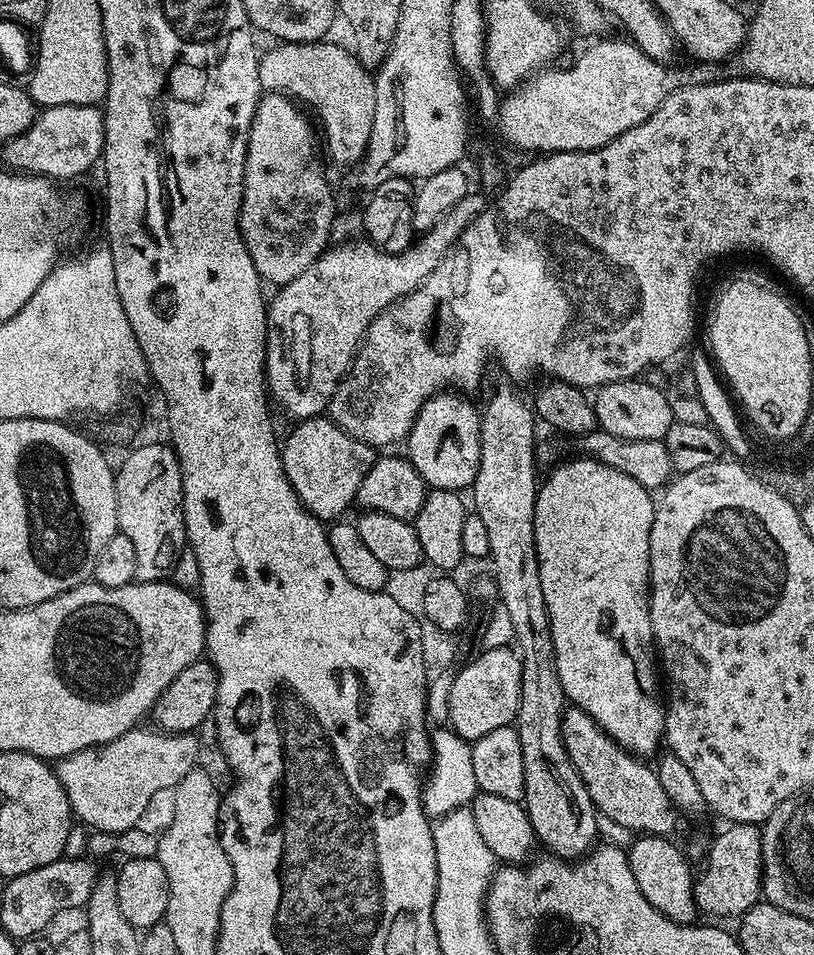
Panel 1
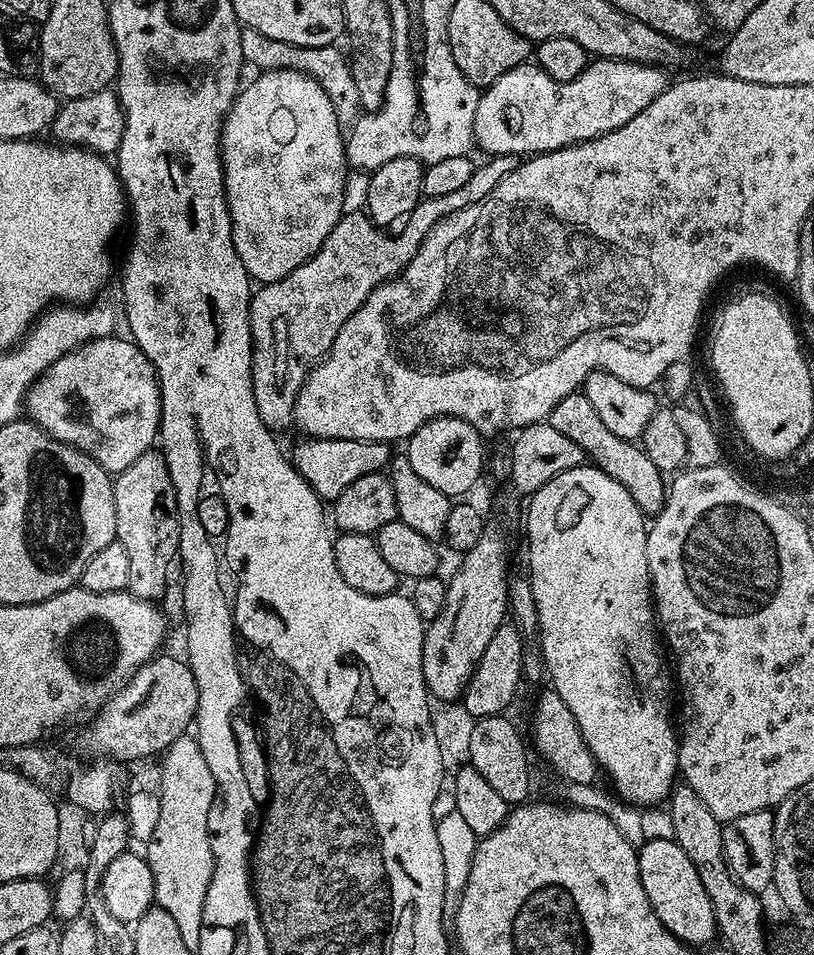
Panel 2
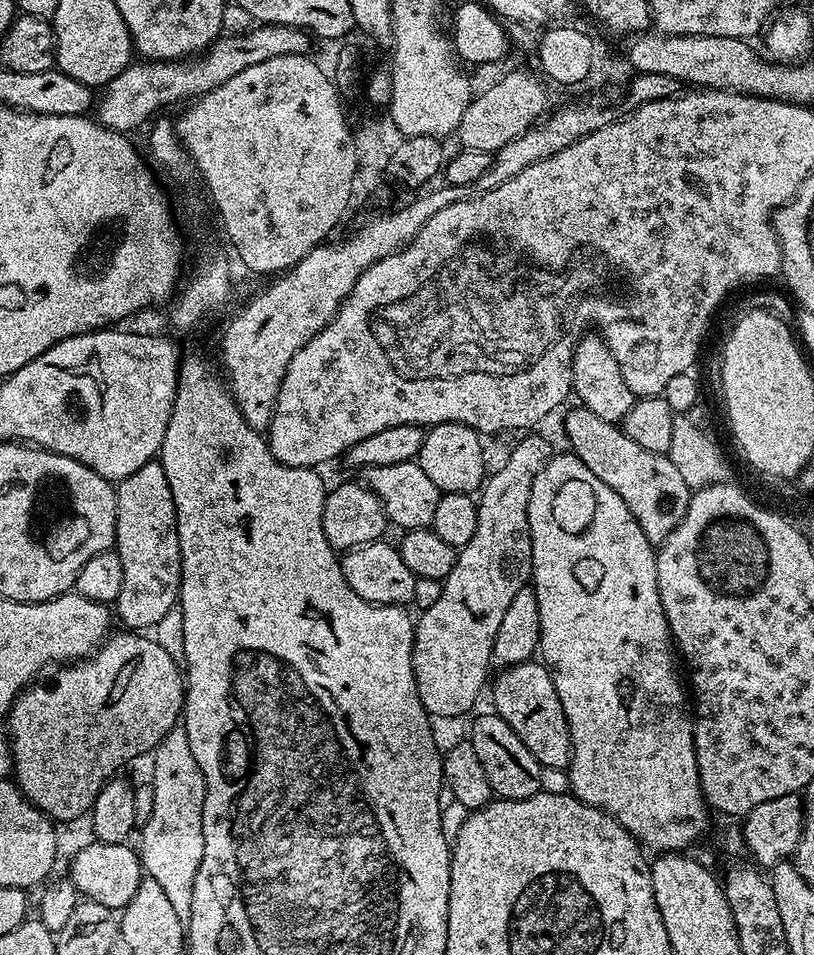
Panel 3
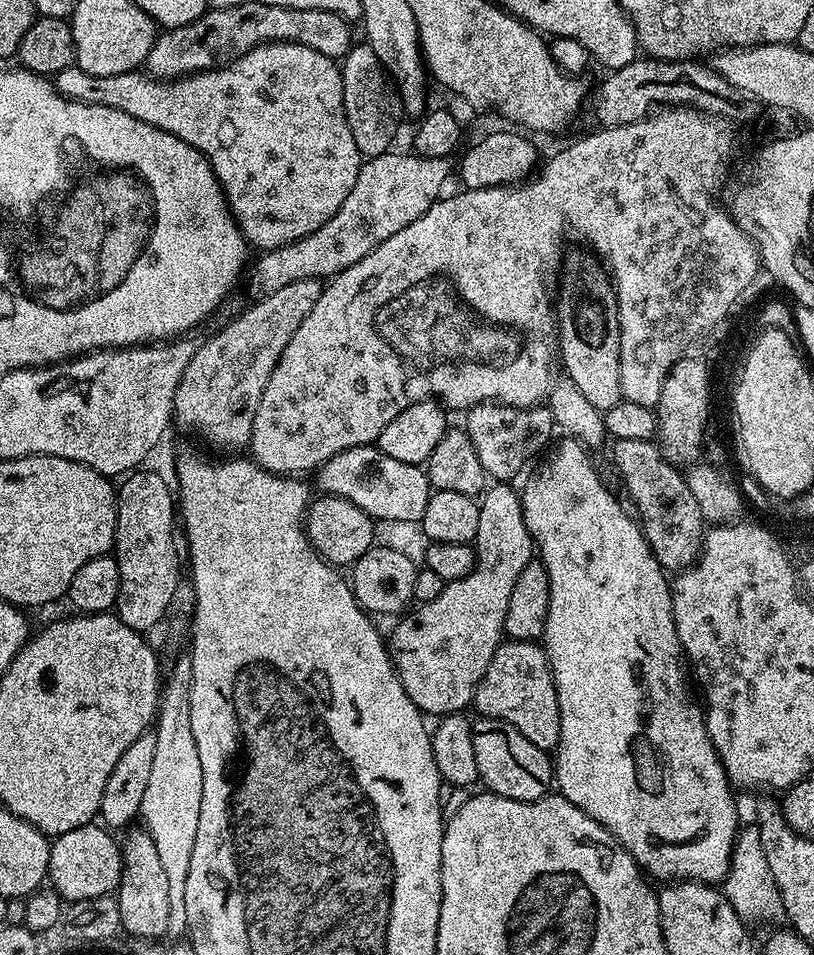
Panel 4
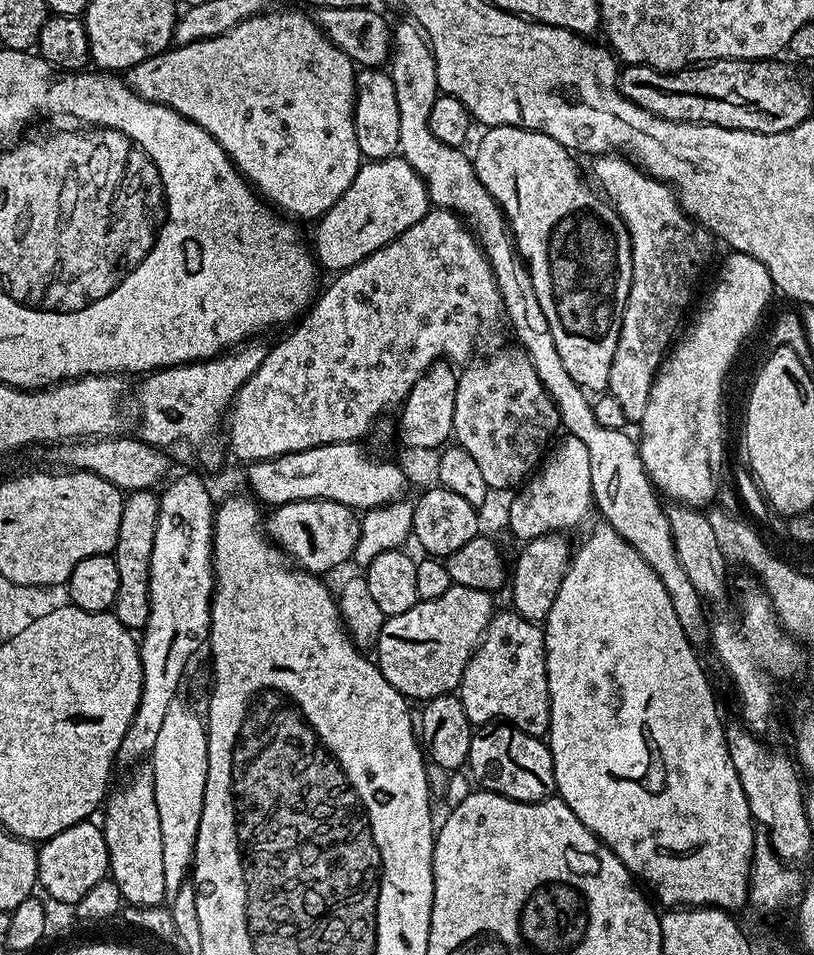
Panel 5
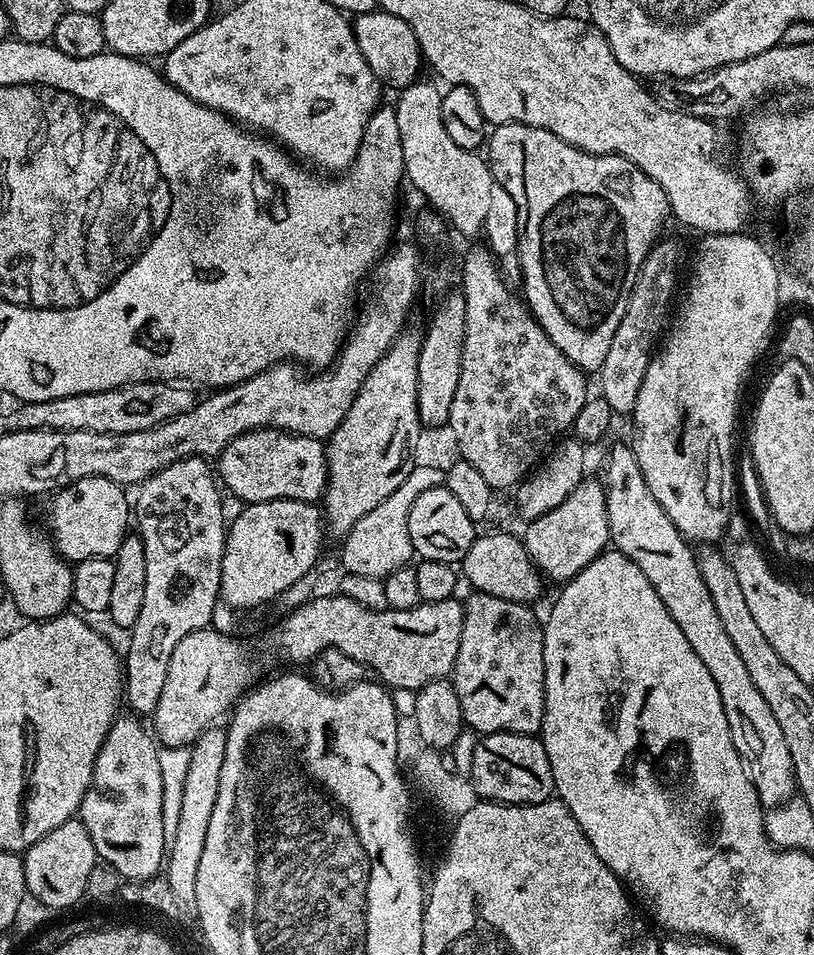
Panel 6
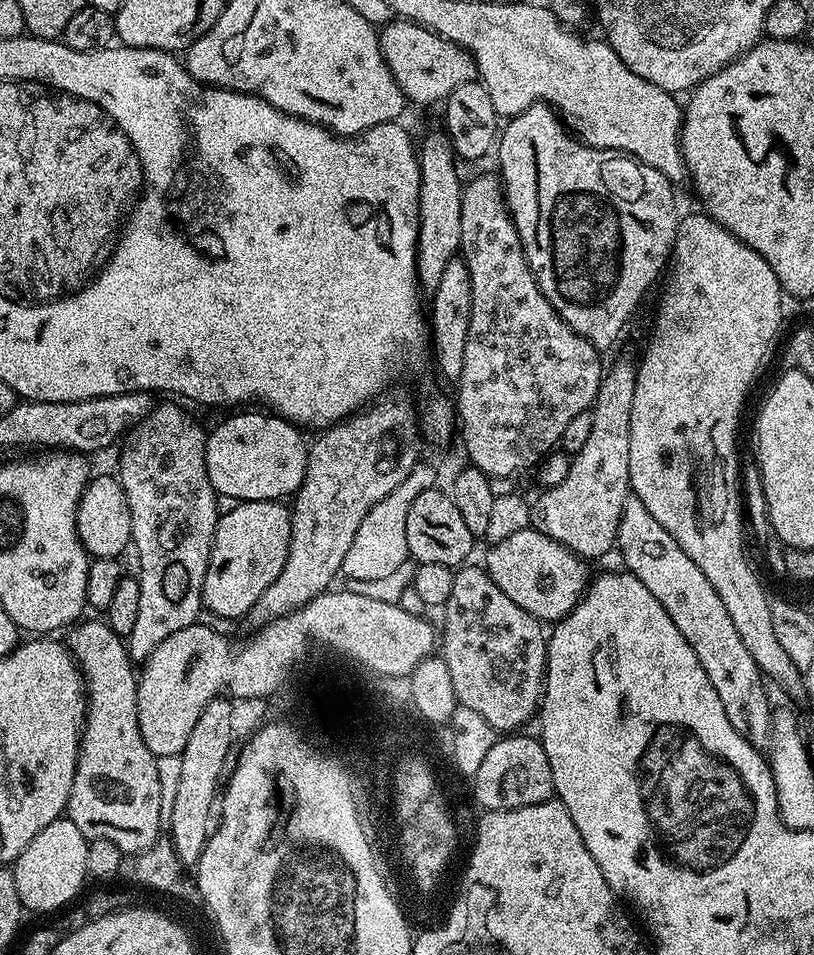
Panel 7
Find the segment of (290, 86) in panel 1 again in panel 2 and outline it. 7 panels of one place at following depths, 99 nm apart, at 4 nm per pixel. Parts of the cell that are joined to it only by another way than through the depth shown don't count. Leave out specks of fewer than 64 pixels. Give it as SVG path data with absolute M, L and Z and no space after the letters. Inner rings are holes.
M244 28L240 33L242 38L242 52L245 61L252 64L256 70L273 72L279 68L289 68L304 72L310 78L314 78L330 94L330 102L334 102L334 110L341 126L351 126L356 123L356 117L361 115L362 109L358 102L358 86L354 86L354 74L349 57L339 47L327 44L321 48L295 48L293 44L278 42L274 38L266 38L253 28Z

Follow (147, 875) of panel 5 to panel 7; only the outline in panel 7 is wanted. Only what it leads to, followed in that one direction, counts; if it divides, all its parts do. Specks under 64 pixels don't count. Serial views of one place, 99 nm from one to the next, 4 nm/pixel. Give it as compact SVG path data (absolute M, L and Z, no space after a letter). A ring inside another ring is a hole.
M103 619L77 623L67 633L66 643L84 673L84 686L88 710L84 717L84 731L80 738L80 753L74 774L74 786L70 786L70 798L66 809L67 819L82 830L89 841L114 842L122 854L144 852L161 839L162 786L158 783L158 758L146 746L138 722L138 679L134 661L128 655L128 645Z

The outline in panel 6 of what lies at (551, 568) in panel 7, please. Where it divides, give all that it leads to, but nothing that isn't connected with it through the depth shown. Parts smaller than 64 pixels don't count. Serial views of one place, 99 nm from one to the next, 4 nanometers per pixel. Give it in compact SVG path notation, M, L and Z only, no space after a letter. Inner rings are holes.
M488 532L477 535L476 541L464 555L462 576L469 580L477 592L494 594L494 598L506 598L519 604L531 605L532 600L540 596L542 573L524 548L524 541L519 535L511 536L508 532Z

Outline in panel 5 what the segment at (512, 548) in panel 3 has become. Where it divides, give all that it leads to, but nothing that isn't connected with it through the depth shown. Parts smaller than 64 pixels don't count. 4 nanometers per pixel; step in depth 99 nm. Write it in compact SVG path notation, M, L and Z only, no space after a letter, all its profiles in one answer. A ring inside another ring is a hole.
M453 584L442 598L437 600L416 601L406 614L387 617L384 625L381 626L380 637L374 651L374 660L378 665L380 673L409 701L427 702L435 696L446 696L455 693L462 682L462 674L475 654L476 647L484 638L484 632L488 629L488 623L493 618L494 607L492 608L493 593L463 588Z

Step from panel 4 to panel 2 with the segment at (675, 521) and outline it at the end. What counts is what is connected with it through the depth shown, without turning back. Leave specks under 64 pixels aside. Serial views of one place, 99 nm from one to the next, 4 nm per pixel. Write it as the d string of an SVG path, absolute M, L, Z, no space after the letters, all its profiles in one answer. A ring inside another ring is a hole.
M583 391L571 392L554 410L550 410L547 421L554 430L558 430L565 438L578 446L582 446L585 457L595 467L601 468L614 482L626 486L630 498L639 506L641 512L645 514L655 514L664 509L664 498L666 495L666 476L650 462L650 458L644 453L643 447L639 443L631 440L618 438L618 434L610 434L606 430L602 418L598 418L598 413L594 411L594 406L590 406L590 398L584 396Z

